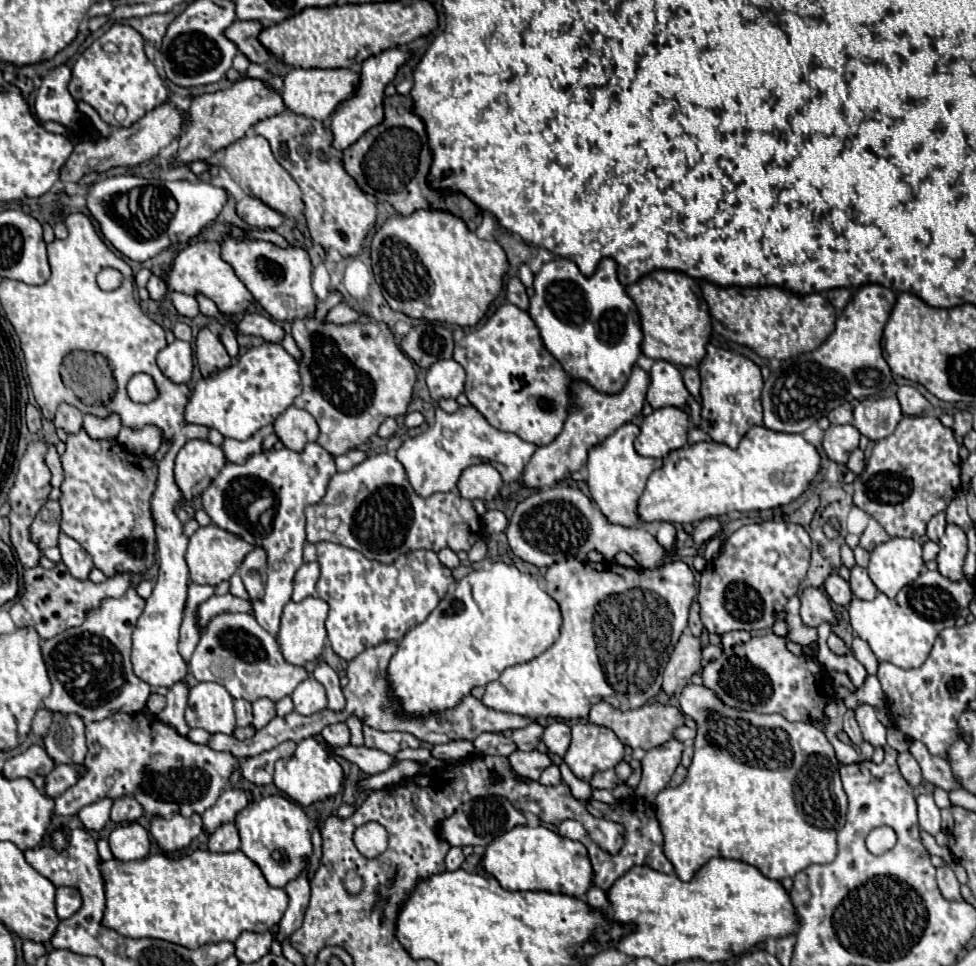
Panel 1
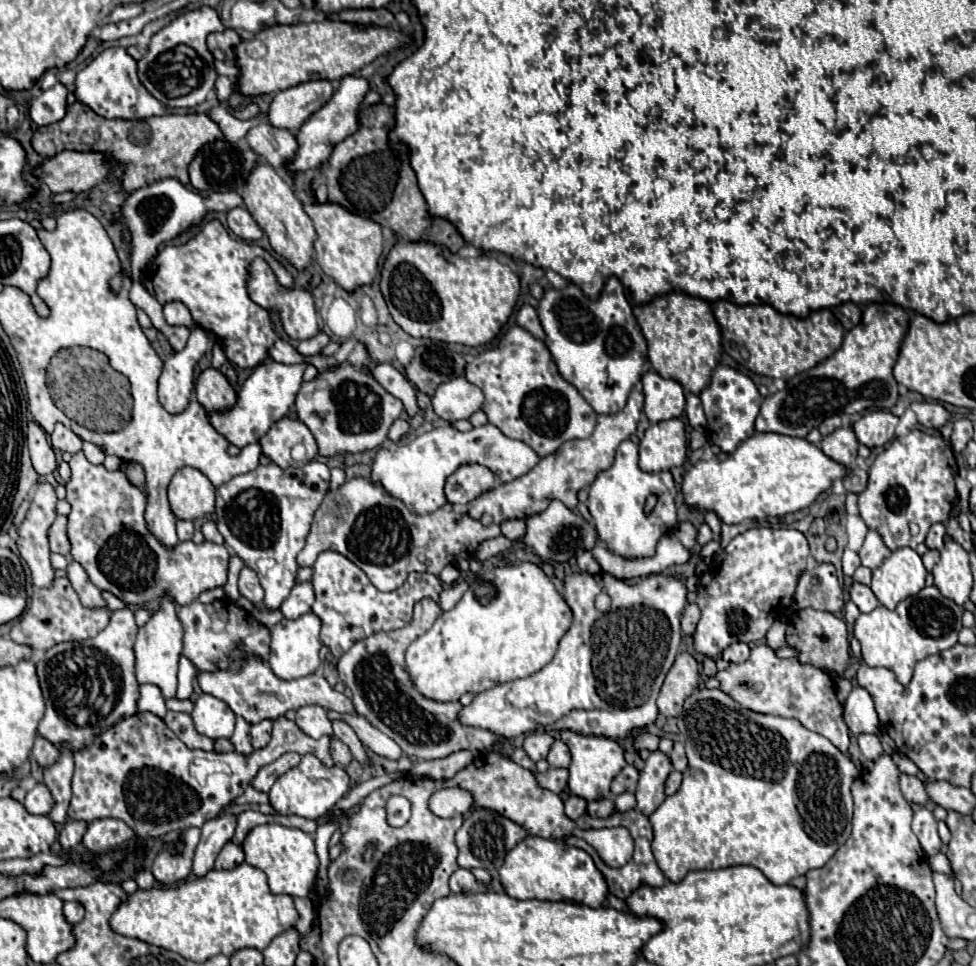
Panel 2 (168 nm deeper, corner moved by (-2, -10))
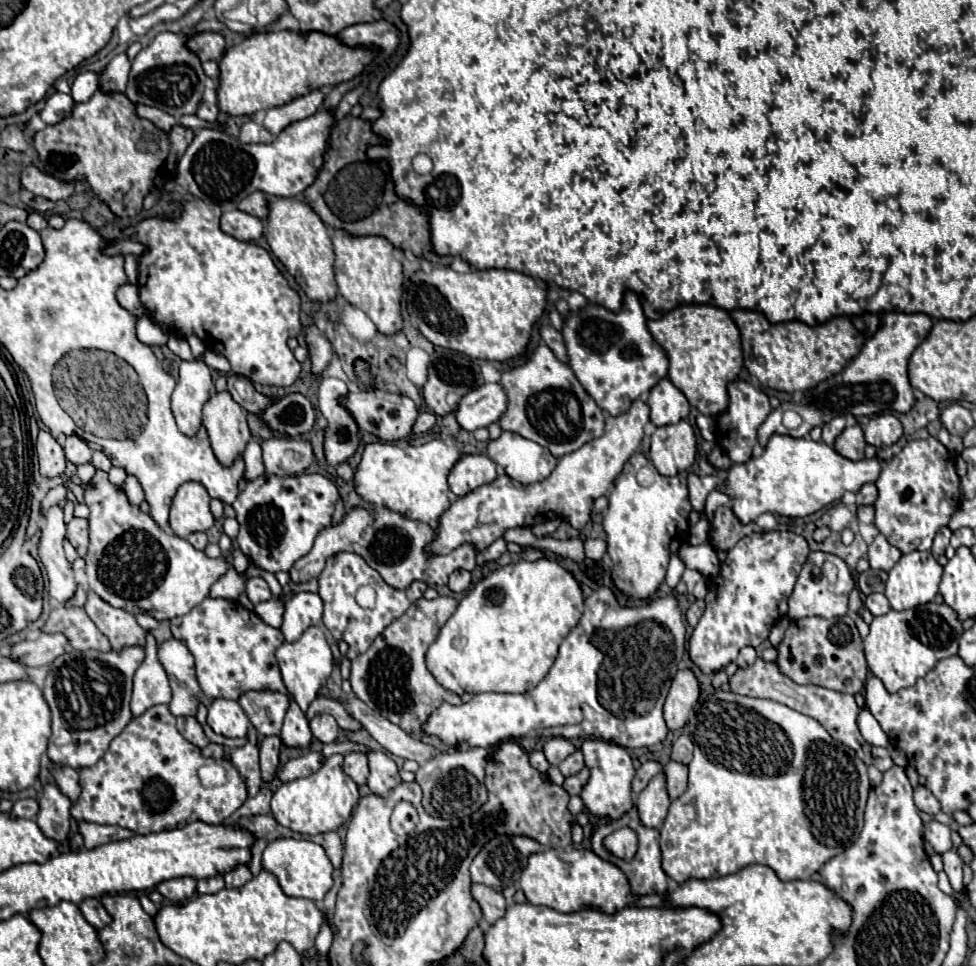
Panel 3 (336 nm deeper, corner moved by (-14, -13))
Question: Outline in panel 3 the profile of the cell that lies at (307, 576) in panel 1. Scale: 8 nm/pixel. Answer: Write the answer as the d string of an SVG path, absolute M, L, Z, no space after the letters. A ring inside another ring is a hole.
M296 593L292 595L286 605L284 605L284 619L282 619L282 625L280 625L280 631L284 635L284 641L286 643L292 643L296 639L300 639L300 635L312 627L312 625L318 625L322 619L322 599L316 595L316 593Z

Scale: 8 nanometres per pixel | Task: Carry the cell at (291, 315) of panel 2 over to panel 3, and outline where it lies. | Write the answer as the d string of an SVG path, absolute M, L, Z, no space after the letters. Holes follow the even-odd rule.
M308 327L306 333L306 343L308 343L308 351L310 351L310 363L312 363L312 373L316 377L322 377L324 371L328 369L328 363L334 357L332 345L330 341L318 333L316 327Z

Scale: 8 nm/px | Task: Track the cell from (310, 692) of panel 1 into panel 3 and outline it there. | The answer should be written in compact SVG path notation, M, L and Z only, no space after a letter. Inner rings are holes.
M316 715L310 721L310 729L312 729L312 735L322 743L334 743L340 733L340 727L336 725L336 719L332 715Z

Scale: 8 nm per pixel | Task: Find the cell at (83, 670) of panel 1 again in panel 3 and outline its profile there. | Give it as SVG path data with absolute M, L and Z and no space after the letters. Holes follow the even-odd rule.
M124 647L120 653L68 651L52 663L42 693L52 713L48 759L54 767L72 767L80 771L84 767L96 765L96 761L108 749L110 741L132 721L132 677L142 661L142 647ZM62 731L70 735L70 741L58 745L58 737L62 735Z

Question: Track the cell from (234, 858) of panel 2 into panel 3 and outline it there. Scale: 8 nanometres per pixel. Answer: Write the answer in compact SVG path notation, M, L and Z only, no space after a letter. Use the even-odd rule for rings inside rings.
M240 865L240 867L236 867L234 871L230 871L230 873L224 875L224 881L226 881L226 887L228 887L228 889L230 889L230 887L238 889L238 887L242 887L244 883L248 883L250 879L252 879L252 873L250 873L250 869L248 869L246 865Z

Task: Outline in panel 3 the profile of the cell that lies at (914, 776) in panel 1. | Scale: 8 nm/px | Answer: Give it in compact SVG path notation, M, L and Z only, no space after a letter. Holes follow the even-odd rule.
M920 785L920 787L914 789L914 803L916 803L916 807L918 807L920 811L924 811L924 813L928 813L928 815L936 815L936 813L940 811L938 799L936 799L924 785Z

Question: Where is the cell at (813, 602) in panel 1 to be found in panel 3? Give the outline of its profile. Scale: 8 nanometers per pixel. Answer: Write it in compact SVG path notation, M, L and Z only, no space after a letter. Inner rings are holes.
M848 615L832 619L806 617L794 621L786 629L784 639L776 647L776 651L776 665L780 673L784 673L798 685L820 685L850 695L864 691L868 665L862 653L862 639L858 635L854 621Z

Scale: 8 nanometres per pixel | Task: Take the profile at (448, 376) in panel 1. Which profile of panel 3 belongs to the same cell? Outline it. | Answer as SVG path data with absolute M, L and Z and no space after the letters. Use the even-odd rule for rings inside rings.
M486 383L462 397L456 419L466 431L476 431L478 427L488 427L498 423L508 405L506 393L498 383Z

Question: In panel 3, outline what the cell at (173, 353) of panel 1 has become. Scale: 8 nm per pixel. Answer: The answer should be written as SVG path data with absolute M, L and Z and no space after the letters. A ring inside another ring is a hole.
M202 359L180 361L180 379L172 395L172 411L178 429L194 437L202 427L202 407L210 399L212 377Z

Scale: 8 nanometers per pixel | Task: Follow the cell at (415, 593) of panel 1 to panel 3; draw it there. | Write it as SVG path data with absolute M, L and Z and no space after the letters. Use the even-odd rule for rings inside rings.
M336 553L326 561L324 571L318 577L320 581L320 599L324 603L324 615L322 621L328 627L328 631L332 633L332 637L336 641L346 641L350 645L346 657L354 659L360 653L364 653L372 641L398 617L402 617L406 613L406 609L418 601L422 597L422 593L426 591L426 583L414 581L408 589L392 589L382 577L380 573L376 573L376 569L372 569L360 555L356 553ZM362 585L370 585L376 591L376 607L374 609L362 609L356 601L356 589Z

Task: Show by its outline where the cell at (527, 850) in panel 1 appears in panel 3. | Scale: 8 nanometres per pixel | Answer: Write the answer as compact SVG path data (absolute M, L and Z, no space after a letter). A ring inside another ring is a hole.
M548 849L544 853L532 855L528 859L528 867L522 871L520 885L528 903L544 905L560 913L574 913L582 907L592 907L602 913L616 913L638 901L622 869L600 859L590 849Z

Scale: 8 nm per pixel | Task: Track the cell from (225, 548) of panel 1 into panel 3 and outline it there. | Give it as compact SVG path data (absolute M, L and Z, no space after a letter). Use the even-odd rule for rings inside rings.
M96 471L84 493L90 507L90 549L84 557L90 589L108 605L126 611L144 611L158 621L186 615L208 597L210 585L230 567L224 557L210 559L186 539L156 525L156 521L130 505L124 489L108 481L108 473Z

